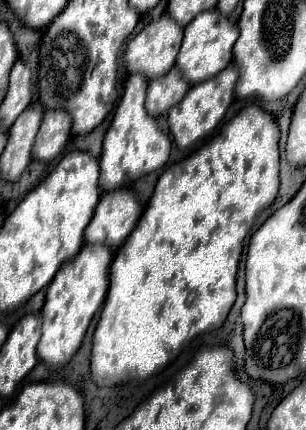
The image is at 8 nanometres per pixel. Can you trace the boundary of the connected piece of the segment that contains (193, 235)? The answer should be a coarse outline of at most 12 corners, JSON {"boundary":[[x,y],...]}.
{"boundary":[[243,108],[159,176],[117,250],[97,386],[217,330],[279,190],[279,128]]}

